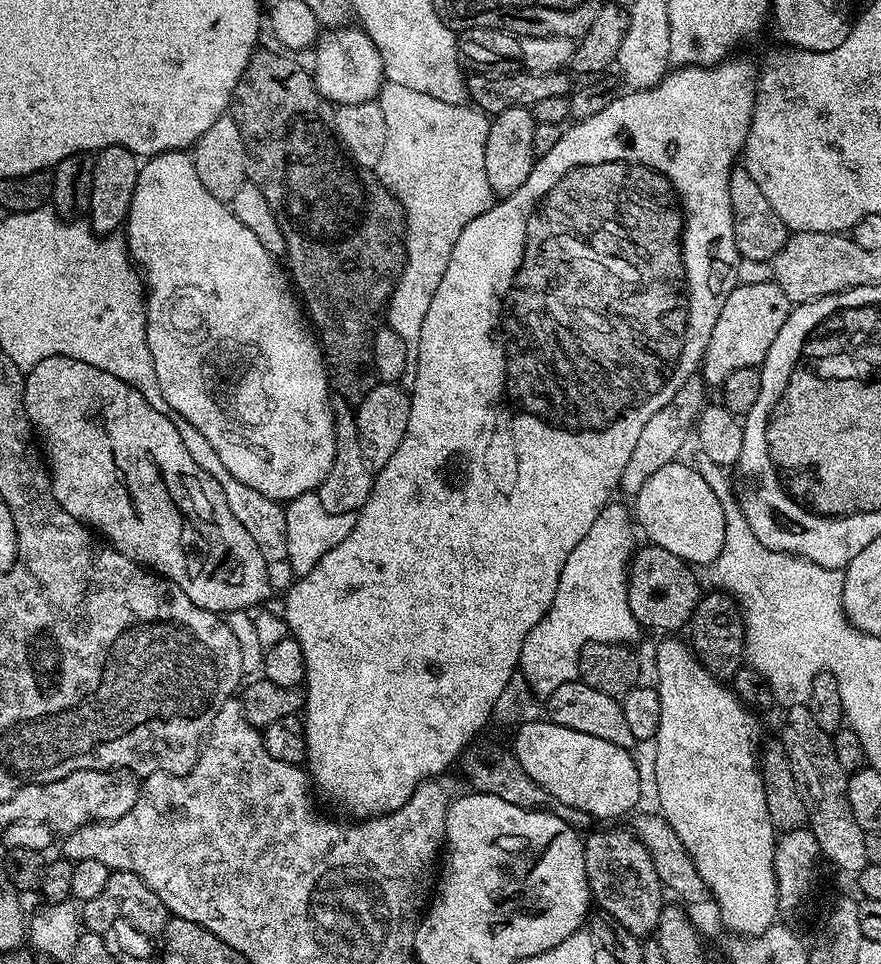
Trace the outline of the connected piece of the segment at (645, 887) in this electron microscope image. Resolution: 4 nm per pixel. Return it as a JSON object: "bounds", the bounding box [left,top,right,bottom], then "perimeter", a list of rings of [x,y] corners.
{"bounds":[583,826,666,937],"perimeter":[[[616,826],[601,827],[604,828],[601,832],[589,831],[589,836],[583,837],[588,888],[592,891],[595,907],[609,921],[620,924],[635,936],[651,937],[666,903],[666,889],[660,883],[658,870],[654,870],[646,846],[638,842],[636,833],[627,827],[612,827]]]}

